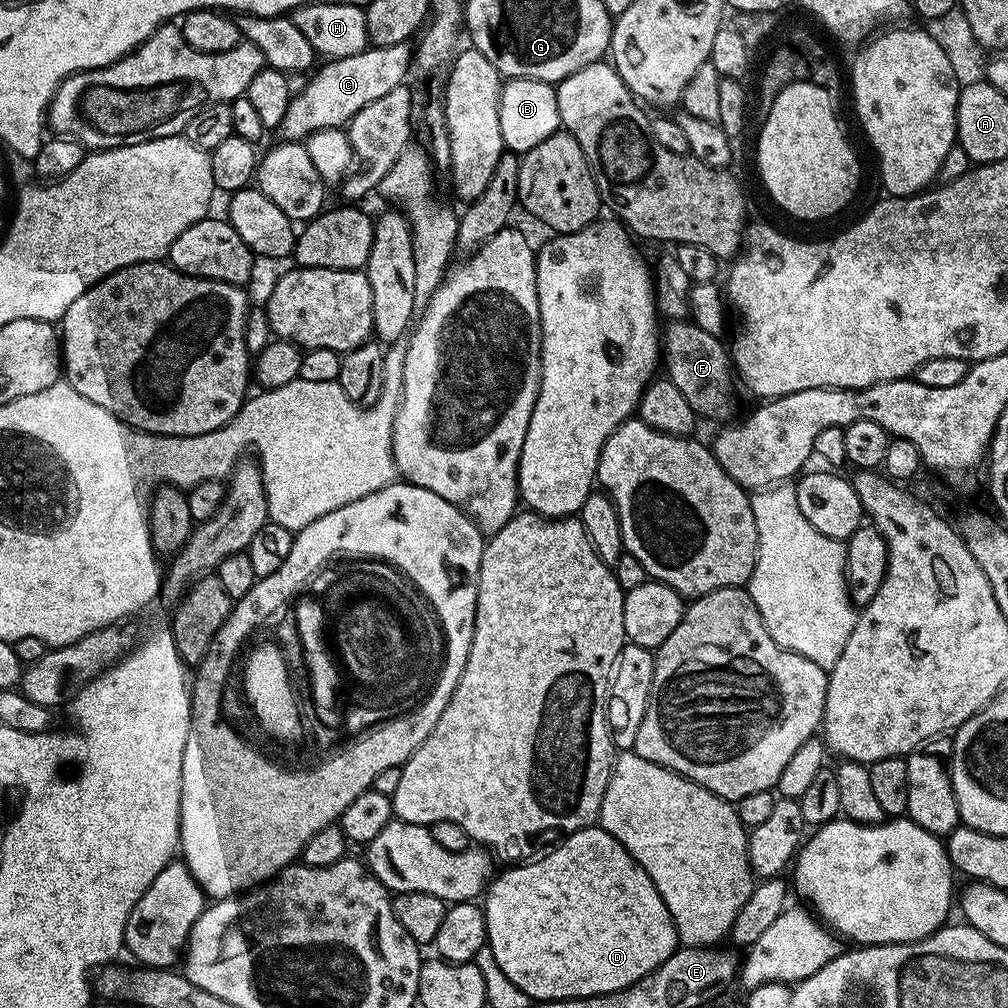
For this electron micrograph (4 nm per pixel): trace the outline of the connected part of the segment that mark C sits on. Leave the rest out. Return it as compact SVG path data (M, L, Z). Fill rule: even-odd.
M411 43L378 48L369 46L350 58L328 60L319 65L320 70L304 89L297 91L286 110L284 123L280 125L279 135L288 142L303 142L311 132L327 128L344 128L364 106L378 102L390 90L401 87L408 76L408 68L414 64L414 48Z

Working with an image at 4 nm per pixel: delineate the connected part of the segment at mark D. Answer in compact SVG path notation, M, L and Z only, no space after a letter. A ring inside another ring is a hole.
M599 826L579 828L576 832L565 835L561 840L564 841L549 856L544 856L541 860L532 858L527 862L505 867L508 869L501 876L500 873L493 875L482 896L488 935L486 946L494 954L494 962L502 966L502 974L506 974L506 978L510 978L510 982L514 982L514 986L518 986L518 990L526 993L529 1001L532 1002L558 998L586 998L594 994L610 994L614 990L622 990L638 982L638 978L650 974L662 962L666 962L666 958L670 958L678 947L676 927L670 918L670 910L666 910L666 902L662 902L662 894L658 894L654 882L650 882L650 874L646 874L646 870L638 866L636 859L605 828Z

